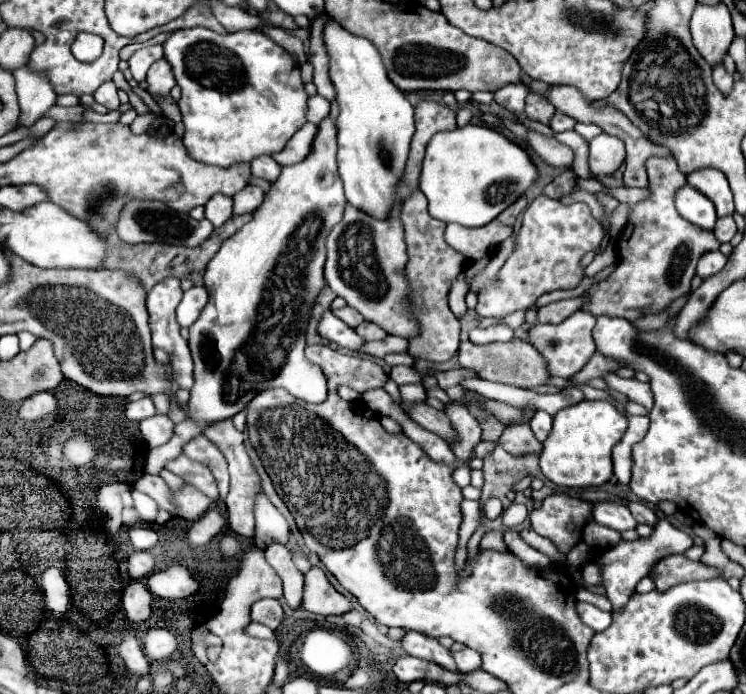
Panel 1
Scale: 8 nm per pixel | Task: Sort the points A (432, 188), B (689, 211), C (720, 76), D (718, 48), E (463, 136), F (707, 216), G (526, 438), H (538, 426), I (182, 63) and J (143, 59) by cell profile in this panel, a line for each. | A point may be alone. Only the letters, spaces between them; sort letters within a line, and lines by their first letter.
A E
B F
C
D
G
H
I
J

